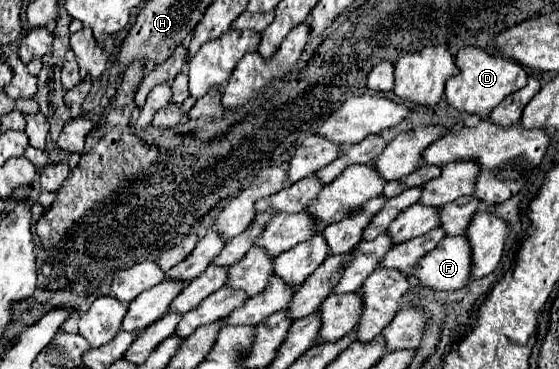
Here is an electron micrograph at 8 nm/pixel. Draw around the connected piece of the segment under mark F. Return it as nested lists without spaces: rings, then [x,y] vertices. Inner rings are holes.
[[[466,235],[444,237],[436,249],[424,255],[418,263],[418,283],[430,289],[462,289],[470,283],[472,249]]]

